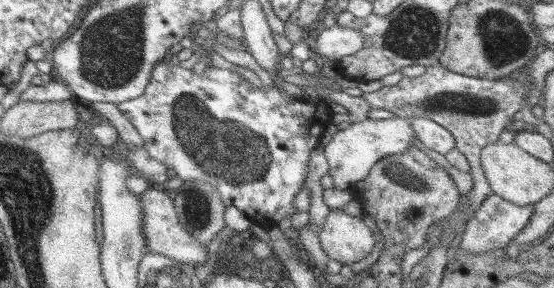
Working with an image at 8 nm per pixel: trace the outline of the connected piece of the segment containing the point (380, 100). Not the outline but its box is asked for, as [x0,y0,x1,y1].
[362,64,534,214]

